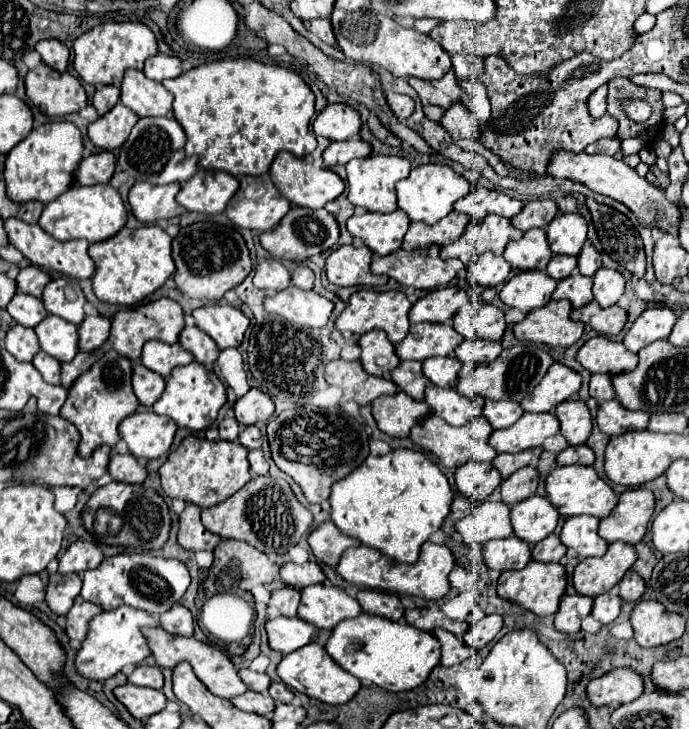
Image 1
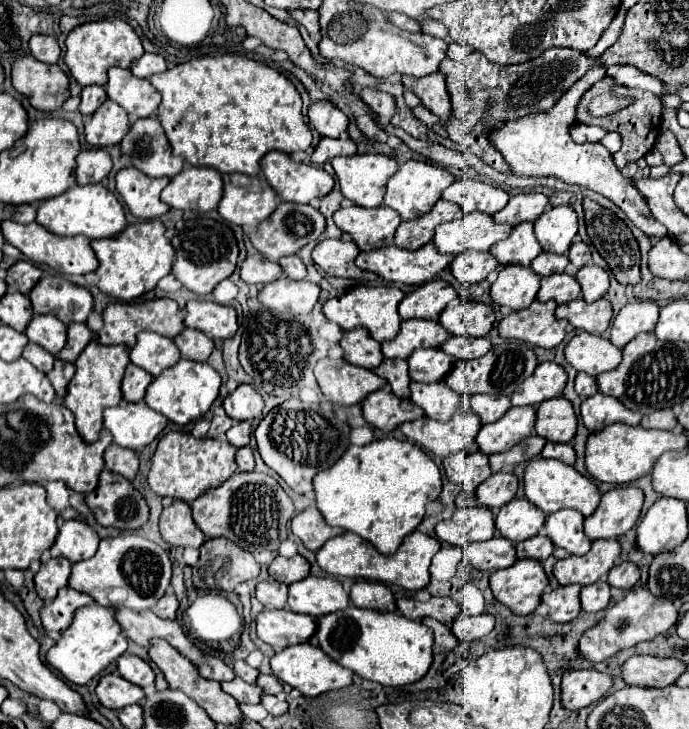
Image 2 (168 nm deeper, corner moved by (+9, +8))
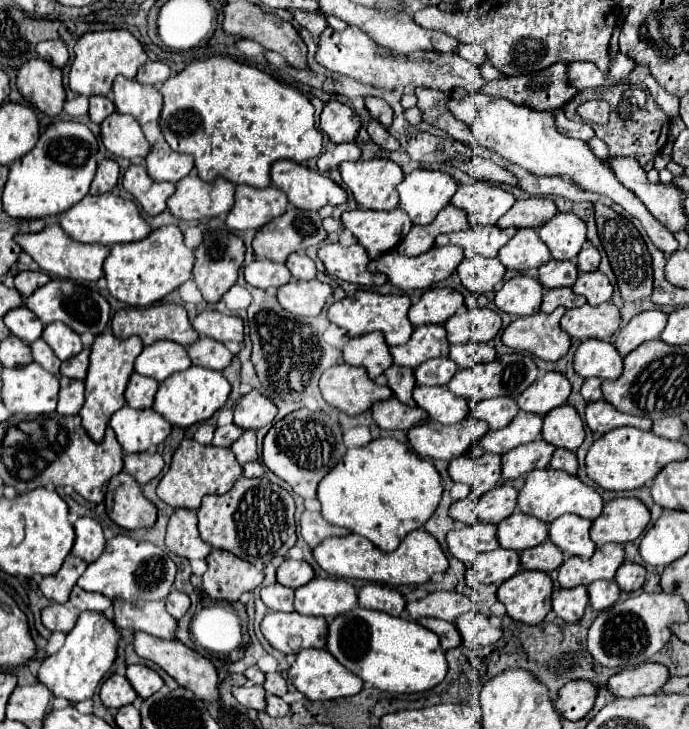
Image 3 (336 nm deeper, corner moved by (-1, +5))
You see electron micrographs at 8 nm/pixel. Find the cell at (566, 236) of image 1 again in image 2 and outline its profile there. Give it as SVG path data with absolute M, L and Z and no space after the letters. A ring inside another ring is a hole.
M572 206L548 208L536 222L534 234L546 252L566 254L578 232L578 220Z

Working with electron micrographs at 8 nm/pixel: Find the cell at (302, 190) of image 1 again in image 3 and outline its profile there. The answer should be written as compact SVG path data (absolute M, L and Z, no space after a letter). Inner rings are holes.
M288 159L272 165L272 183L284 191L288 201L298 209L320 209L346 201L346 191L330 177Z

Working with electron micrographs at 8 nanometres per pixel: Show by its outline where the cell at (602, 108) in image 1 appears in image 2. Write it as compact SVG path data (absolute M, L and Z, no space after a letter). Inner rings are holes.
M596 64L588 70L560 100L550 108L550 112L538 112L534 116L526 116L522 120L512 120L500 124L498 128L490 130L492 146L504 156L510 170L518 176L556 176L566 184L576 184L588 190L594 190L608 200L612 200L628 218L630 222L640 228L650 238L664 238L668 232L662 224L654 220L648 206L642 202L644 198L634 188L630 178L624 178L620 170L612 162L612 154L602 144L576 144L568 134L568 122L576 112L578 100L582 94L598 80L606 76L606 66Z

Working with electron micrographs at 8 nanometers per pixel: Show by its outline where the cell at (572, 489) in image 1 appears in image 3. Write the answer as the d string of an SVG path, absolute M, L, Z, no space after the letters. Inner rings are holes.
M546 467L546 469L534 469L528 473L526 483L518 495L518 507L522 513L534 515L534 517L542 519L544 523L552 523L556 517L560 517L564 513L576 513L580 517L594 521L602 513L604 501L596 489L584 485L576 475L568 475L564 471L554 471L554 469Z

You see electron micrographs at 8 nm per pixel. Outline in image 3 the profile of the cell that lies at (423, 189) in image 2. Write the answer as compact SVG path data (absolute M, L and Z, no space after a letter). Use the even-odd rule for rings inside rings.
M416 169L398 185L400 209L408 213L414 225L428 225L450 203L456 189L458 183L442 171Z

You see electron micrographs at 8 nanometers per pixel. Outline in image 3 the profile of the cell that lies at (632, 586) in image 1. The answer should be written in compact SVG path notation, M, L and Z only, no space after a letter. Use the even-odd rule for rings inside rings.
M622 563L616 571L616 583L622 591L632 593L638 591L646 581L646 569L636 563Z

